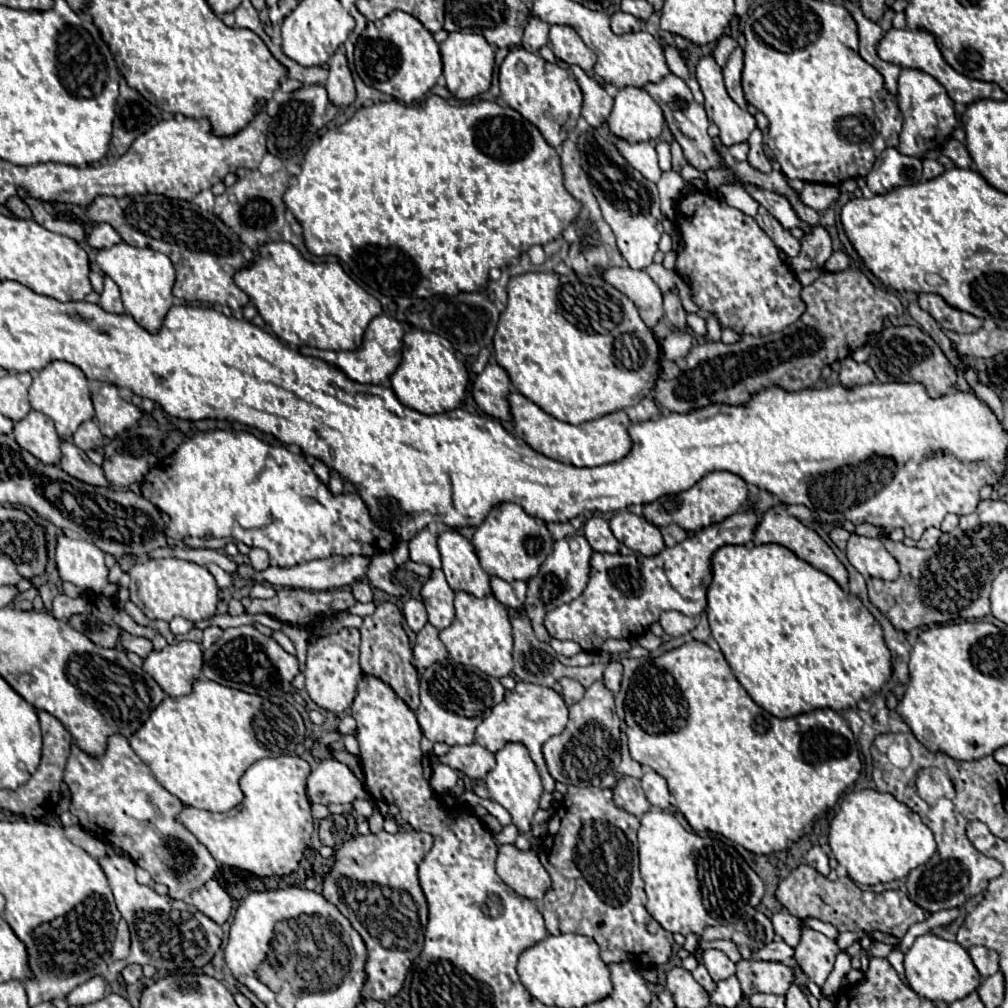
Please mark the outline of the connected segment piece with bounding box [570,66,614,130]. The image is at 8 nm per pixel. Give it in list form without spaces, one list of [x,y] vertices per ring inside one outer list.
[[[570,66],[570,72],[574,74],[574,78],[578,80],[584,96],[584,106],[582,106],[582,116],[586,118],[586,122],[600,130],[602,124],[608,124],[610,112],[612,112],[612,96],[598,84],[598,80],[594,80],[592,76],[588,76],[582,68],[578,66]]]

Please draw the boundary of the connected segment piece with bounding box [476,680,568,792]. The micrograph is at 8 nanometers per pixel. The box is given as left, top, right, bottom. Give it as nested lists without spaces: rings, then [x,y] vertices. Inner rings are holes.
[[[516,682],[514,690],[506,690],[506,696],[500,704],[492,708],[492,714],[476,728],[476,742],[484,746],[488,752],[496,754],[502,750],[508,742],[518,742],[524,744],[530,752],[530,758],[534,760],[542,786],[546,792],[554,792],[555,780],[548,774],[542,746],[550,736],[562,734],[564,726],[568,724],[568,706],[560,694],[556,694],[552,688],[538,686],[538,684],[528,684],[528,682]]]

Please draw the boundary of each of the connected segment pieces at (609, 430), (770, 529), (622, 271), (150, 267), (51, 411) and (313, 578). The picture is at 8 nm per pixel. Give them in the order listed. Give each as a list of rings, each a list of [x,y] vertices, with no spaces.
[[[520,392],[510,394],[510,408],[516,432],[540,454],[572,464],[572,466],[602,466],[608,462],[618,462],[620,458],[628,456],[628,450],[632,450],[632,438],[628,438],[628,426],[632,424],[628,414],[624,410],[606,414],[602,418],[584,422],[584,424],[568,424],[562,420],[556,420],[554,416],[546,414],[540,406],[536,406],[532,400],[524,398]]]
[[[772,506],[766,510],[766,514],[762,514],[762,520],[758,522],[758,526],[754,528],[754,544],[762,546],[762,544],[780,544],[786,546],[788,550],[792,550],[798,558],[806,560],[808,564],[812,564],[814,568],[826,572],[830,578],[834,578],[844,590],[848,586],[848,572],[842,566],[842,562],[836,558],[836,554],[832,552],[832,548],[810,528],[806,528],[800,520],[796,520],[794,516],[790,516],[782,506]]]
[[[608,268],[604,272],[604,280],[636,302],[640,318],[644,318],[648,328],[654,328],[664,318],[662,292],[646,272],[630,268]]]
[[[122,242],[112,246],[110,250],[100,250],[96,262],[104,270],[104,274],[118,284],[126,314],[130,314],[140,326],[144,326],[144,330],[156,334],[168,310],[174,306],[172,286],[174,286],[176,272],[170,258],[164,256],[162,252],[152,252],[152,248],[134,248]]]
[[[60,360],[48,364],[44,370],[40,370],[40,372],[36,374],[36,378],[34,378],[32,386],[30,386],[30,406],[32,406],[34,410],[46,414],[46,416],[54,422],[58,436],[60,436],[62,440],[68,438],[68,442],[72,440],[72,434],[78,430],[78,426],[80,426],[82,422],[88,422],[88,420],[94,418],[94,406],[92,406],[92,400],[90,400],[88,380],[86,380],[84,372],[82,372],[78,366],[72,366],[70,362],[60,362]]]
[[[332,556],[332,558],[324,558],[324,560],[312,560],[312,562],[304,562],[300,566],[292,566],[292,568],[266,568],[264,572],[256,572],[250,566],[238,566],[238,576],[242,578],[254,578],[254,580],[268,580],[274,586],[290,586],[290,588],[302,588],[302,590],[334,590],[334,588],[344,588],[350,586],[356,580],[368,580],[368,568],[370,568],[372,560],[368,556]]]

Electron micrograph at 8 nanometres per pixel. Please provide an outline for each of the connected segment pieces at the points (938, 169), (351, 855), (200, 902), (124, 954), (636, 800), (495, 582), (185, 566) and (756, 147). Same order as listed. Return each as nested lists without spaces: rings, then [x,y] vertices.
[[[924,160],[924,180],[930,180],[930,178],[936,178],[944,172],[944,168],[940,166],[938,160]]]
[[[400,830],[398,834],[368,834],[356,836],[344,842],[344,846],[336,852],[336,864],[332,866],[328,878],[324,880],[324,898],[338,906],[338,910],[352,922],[352,926],[360,932],[368,948],[366,962],[366,984],[362,988],[362,998],[374,998],[380,1002],[388,1002],[394,994],[400,992],[404,978],[412,966],[412,960],[422,952],[424,946],[424,930],[428,924],[428,904],[424,892],[418,882],[418,866],[424,856],[432,850],[434,838],[426,832],[416,830]]]
[[[208,880],[200,890],[192,892],[192,906],[222,926],[232,912],[232,898],[216,880]]]
[[[120,920],[118,924],[118,932],[116,932],[116,942],[112,948],[112,958],[114,960],[126,960],[130,954],[130,932],[124,920]]]
[[[622,776],[616,786],[614,786],[614,802],[618,808],[634,814],[634,816],[642,816],[646,814],[652,804],[646,800],[644,790],[640,786],[638,778],[630,778],[630,776]]]
[[[500,578],[490,580],[496,600],[516,612],[526,610],[526,582],[504,582]]]
[[[160,558],[136,562],[130,570],[130,600],[146,614],[150,620],[170,622],[176,616],[198,622],[212,618],[218,606],[218,586],[214,576],[204,568],[188,560],[178,558]]]
[[[756,127],[751,133],[748,144],[750,150],[748,153],[748,163],[756,170],[762,173],[769,173],[773,170],[769,159],[763,150],[763,134],[762,131]]]

